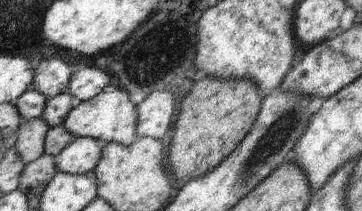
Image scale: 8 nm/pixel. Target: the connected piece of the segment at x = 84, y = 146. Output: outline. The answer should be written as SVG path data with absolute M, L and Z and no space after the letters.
M77 137L55 155L58 172L67 174L87 174L92 172L107 142L94 138Z

